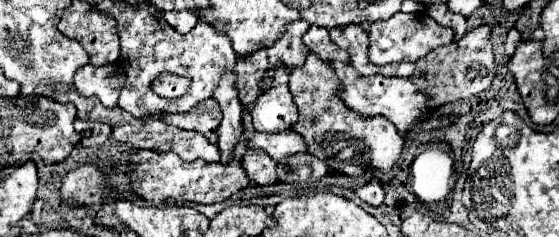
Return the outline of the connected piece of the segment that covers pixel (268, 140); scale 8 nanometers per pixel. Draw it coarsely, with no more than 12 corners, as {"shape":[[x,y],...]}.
{"shape":[[295,130],[253,132],[247,146],[265,150],[275,162],[307,150]]}

